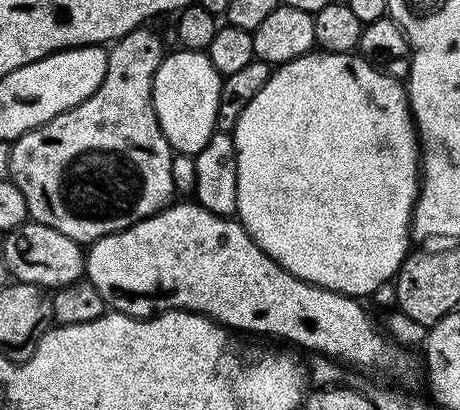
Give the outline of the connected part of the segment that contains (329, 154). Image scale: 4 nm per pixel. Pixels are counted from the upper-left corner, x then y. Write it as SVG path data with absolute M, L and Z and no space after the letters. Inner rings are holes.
M306 53L272 72L265 87L253 95L253 103L241 111L241 119L237 119L233 136L237 155L237 220L257 243L257 247L265 251L265 255L285 267L285 271L297 275L297 279L356 299L367 299L370 293L377 292L386 281L388 284L394 278L412 248L411 216L415 214L421 180L419 135L415 131L415 120L411 118L406 84L398 76L384 71L378 65L372 65L362 55L355 53Z

